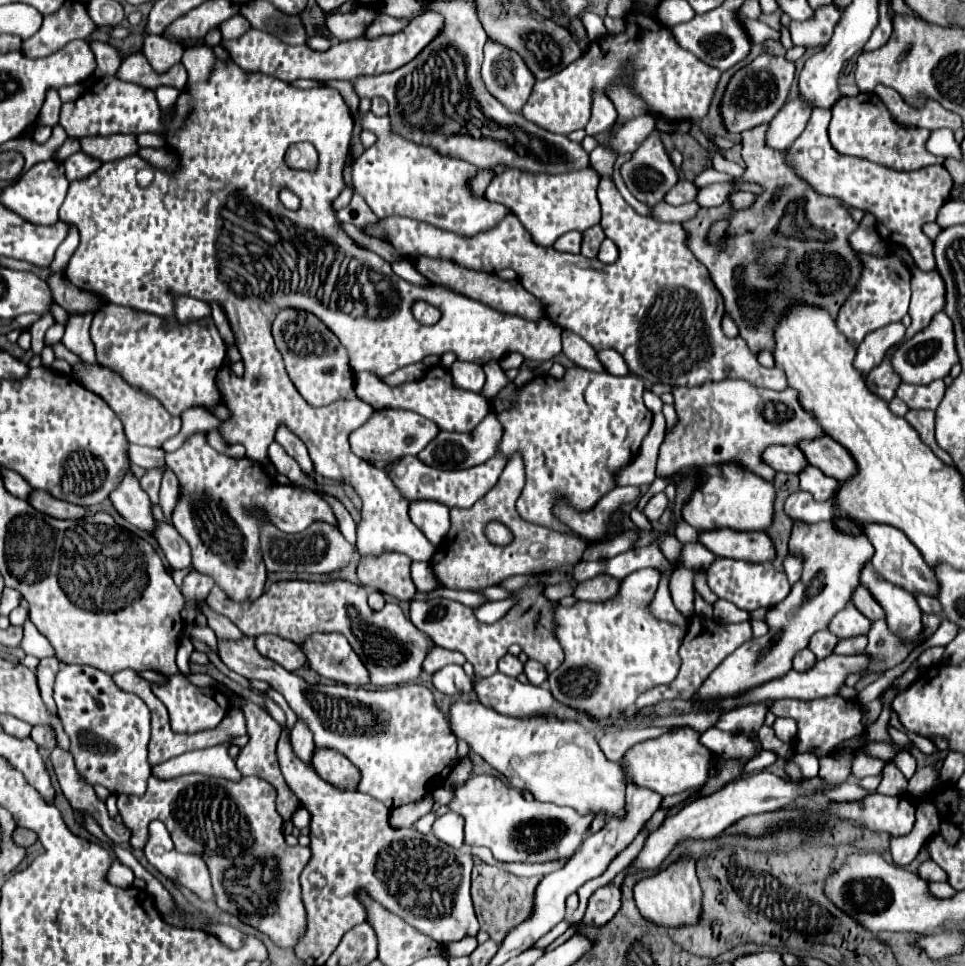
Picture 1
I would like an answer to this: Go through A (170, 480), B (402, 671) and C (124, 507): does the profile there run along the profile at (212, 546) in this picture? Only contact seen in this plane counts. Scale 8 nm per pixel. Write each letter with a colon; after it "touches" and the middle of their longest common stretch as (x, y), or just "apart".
A: touches (179, 487)
B: touches (236, 601)
C: apart

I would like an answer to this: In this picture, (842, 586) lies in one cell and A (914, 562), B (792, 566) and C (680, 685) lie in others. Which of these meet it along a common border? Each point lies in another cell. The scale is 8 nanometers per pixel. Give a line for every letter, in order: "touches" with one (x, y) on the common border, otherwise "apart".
A: touches (871, 543)
B: touches (801, 566)
C: touches (718, 665)

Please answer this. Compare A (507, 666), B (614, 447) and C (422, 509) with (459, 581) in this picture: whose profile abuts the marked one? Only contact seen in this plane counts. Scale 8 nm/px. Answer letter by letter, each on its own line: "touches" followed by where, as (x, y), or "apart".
A: apart
B: touches (527, 520)
C: touches (448, 529)

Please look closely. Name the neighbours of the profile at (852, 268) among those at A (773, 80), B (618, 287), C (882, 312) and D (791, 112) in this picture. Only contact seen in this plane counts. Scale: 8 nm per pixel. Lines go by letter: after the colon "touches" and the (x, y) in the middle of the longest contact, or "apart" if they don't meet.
A: touches (754, 126)
B: touches (705, 267)
C: touches (853, 288)
D: touches (769, 144)

